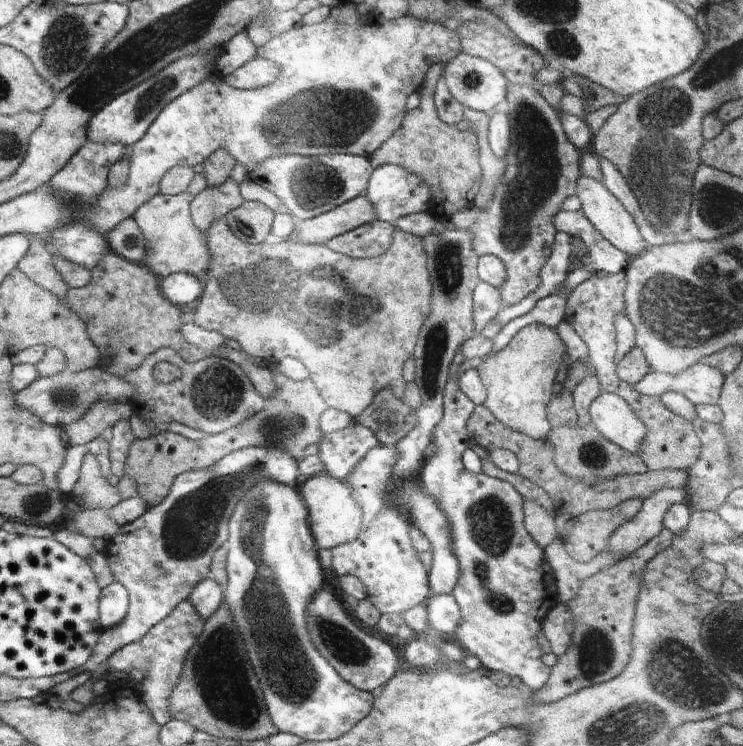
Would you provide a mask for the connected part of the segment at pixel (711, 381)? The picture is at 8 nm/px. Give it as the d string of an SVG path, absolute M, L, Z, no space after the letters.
M700 362L676 376L651 370L634 385L644 396L686 398L696 405L717 405L726 378L717 368Z

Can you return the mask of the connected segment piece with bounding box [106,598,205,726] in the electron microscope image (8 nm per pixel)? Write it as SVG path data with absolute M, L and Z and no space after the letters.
M186 598L166 618L152 626L138 642L123 646L106 662L108 671L122 672L122 670L130 670L132 667L146 670L146 678L140 683L140 698L144 702L144 706L150 710L152 718L160 726L171 719L170 712L168 712L170 694L180 679L186 655L196 644L204 623L204 618L196 612L189 598Z

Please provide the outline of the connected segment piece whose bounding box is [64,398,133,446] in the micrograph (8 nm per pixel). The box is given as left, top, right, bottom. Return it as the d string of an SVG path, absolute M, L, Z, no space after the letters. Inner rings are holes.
M106 398L106 400L94 402L83 413L84 416L80 420L65 427L64 442L66 445L87 444L119 420L128 420L133 410L128 403L118 404Z

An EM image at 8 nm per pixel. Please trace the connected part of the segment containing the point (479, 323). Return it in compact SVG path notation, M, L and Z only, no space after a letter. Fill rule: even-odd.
M480 281L476 284L472 297L474 322L476 322L474 332L477 335L486 328L488 322L490 322L503 307L498 289L490 286L490 284L486 284L486 282Z

